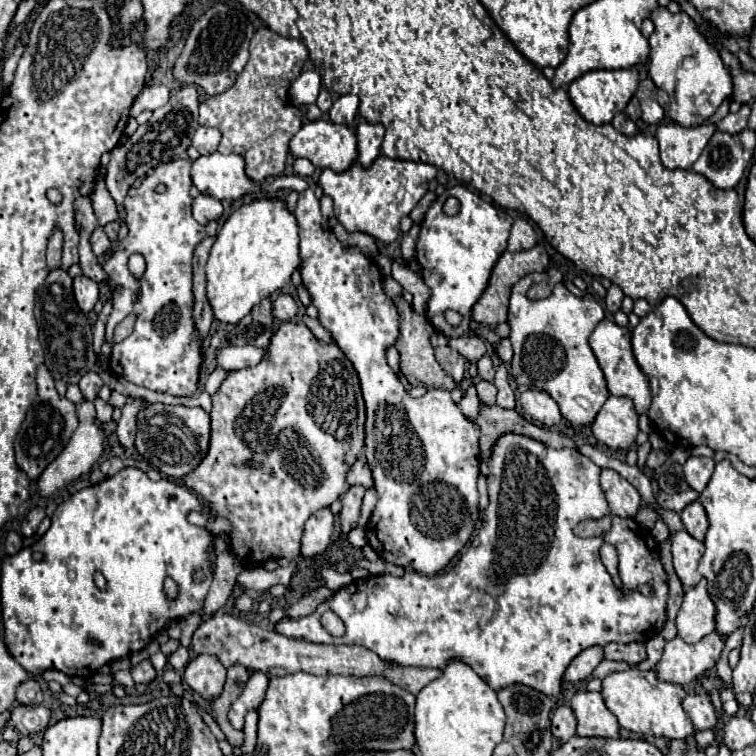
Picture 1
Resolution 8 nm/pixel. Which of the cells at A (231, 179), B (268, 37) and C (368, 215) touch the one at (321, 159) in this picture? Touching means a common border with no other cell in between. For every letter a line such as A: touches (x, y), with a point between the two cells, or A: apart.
A: apart
B: touches (292, 138)
C: touches (341, 171)

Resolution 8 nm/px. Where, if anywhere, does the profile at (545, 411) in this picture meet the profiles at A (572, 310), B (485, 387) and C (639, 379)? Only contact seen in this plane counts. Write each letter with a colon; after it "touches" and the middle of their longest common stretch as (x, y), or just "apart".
A: touches (551, 396)
B: apart
C: apart

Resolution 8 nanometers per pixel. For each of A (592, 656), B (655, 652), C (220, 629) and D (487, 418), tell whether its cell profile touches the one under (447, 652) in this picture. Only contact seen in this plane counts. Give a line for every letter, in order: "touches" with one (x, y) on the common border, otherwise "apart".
A: touches (577, 655)
B: touches (652, 637)
C: touches (355, 645)
D: touches (530, 437)

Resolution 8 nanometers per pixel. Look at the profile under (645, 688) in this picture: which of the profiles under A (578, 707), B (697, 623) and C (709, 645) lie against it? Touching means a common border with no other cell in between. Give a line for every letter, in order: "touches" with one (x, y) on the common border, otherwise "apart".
A: touches (608, 709)
B: apart
C: touches (665, 680)

